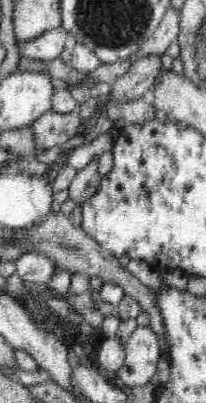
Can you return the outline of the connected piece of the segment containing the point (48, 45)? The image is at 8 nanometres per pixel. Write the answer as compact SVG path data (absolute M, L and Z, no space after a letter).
M60 26L50 29L36 38L17 44L20 57L30 60L49 61L58 57L64 48L68 32Z

